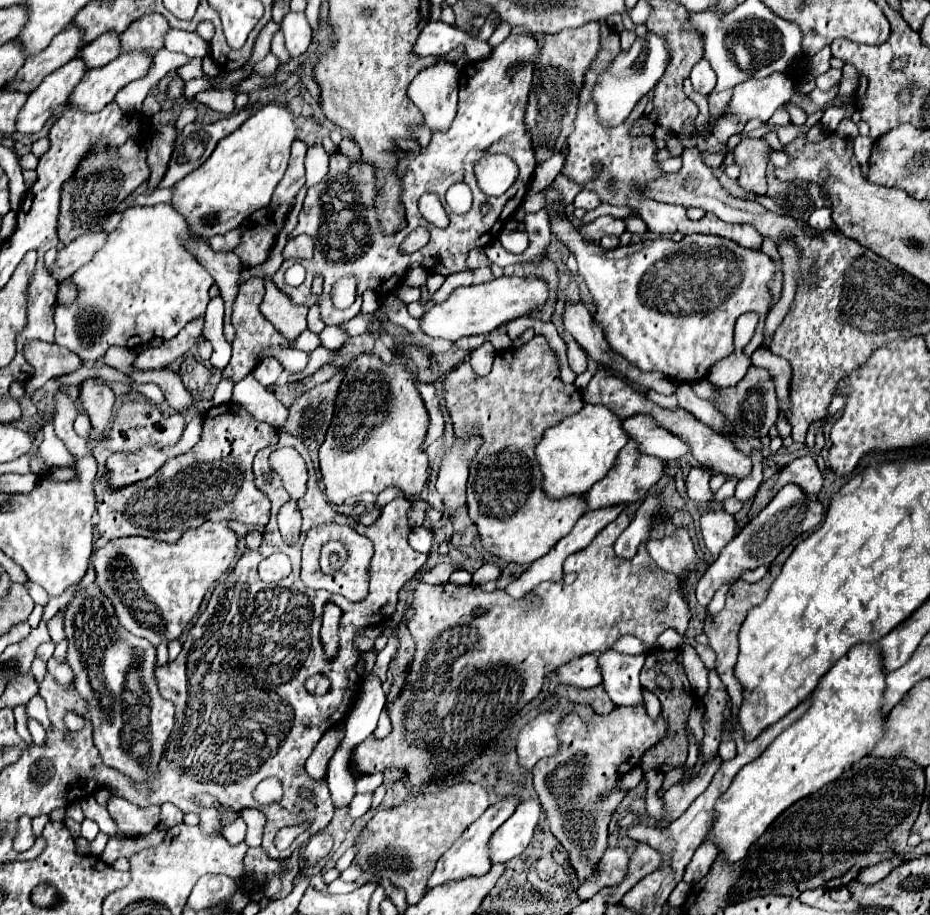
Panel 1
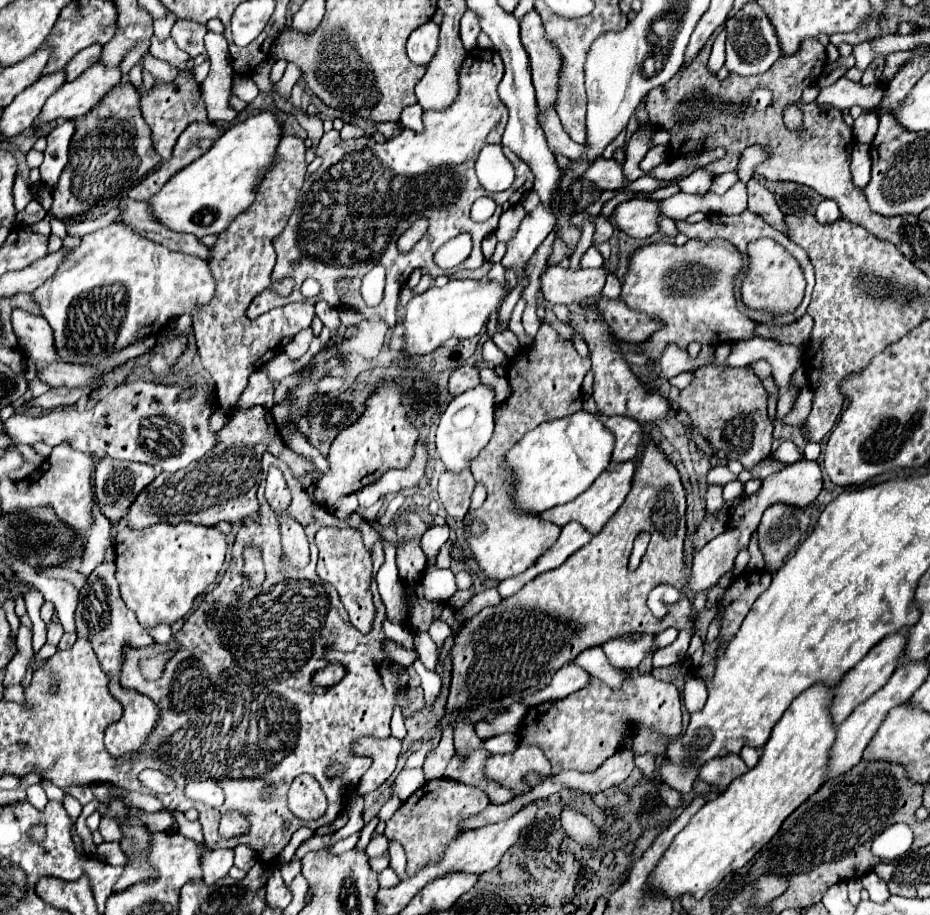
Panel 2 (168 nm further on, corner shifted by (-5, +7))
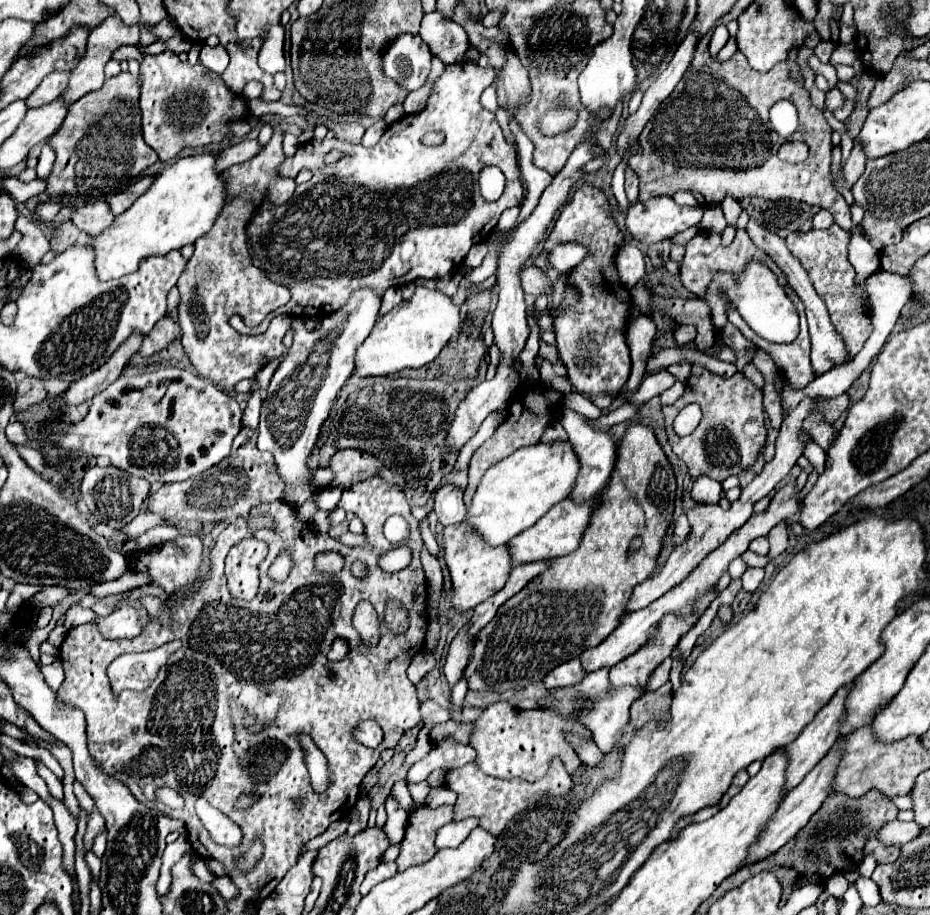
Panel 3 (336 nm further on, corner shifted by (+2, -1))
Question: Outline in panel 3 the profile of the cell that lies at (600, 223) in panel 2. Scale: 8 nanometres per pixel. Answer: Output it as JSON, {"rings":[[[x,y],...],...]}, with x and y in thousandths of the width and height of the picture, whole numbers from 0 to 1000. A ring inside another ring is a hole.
{"rings":[[[603,267],[590,275],[590,286],[599,295],[610,297],[610,295],[618,293],[631,278],[633,278],[633,273],[627,267]]]}

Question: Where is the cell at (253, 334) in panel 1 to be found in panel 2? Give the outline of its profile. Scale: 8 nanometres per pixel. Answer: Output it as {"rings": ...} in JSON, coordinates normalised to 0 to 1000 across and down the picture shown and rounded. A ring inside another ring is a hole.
{"rings":[[[305,149],[297,162],[292,184],[284,190],[284,197],[280,199],[280,205],[275,210],[271,225],[267,230],[262,230],[260,234],[256,234],[249,240],[249,245],[241,254],[234,256],[232,267],[226,271],[224,289],[226,289],[226,297],[232,308],[232,321],[222,334],[213,337],[213,341],[206,343],[206,358],[209,358],[209,367],[211,367],[211,378],[213,378],[213,385],[217,391],[217,400],[228,411],[228,415],[232,420],[232,431],[237,437],[237,446],[241,446],[243,450],[247,450],[254,444],[260,426],[265,424],[267,411],[273,404],[277,404],[282,398],[286,398],[290,391],[299,389],[305,383],[305,378],[323,361],[333,356],[333,352],[338,348],[338,332],[333,332],[333,330],[295,337],[292,341],[282,343],[275,350],[269,350],[263,344],[265,337],[271,330],[271,326],[275,326],[284,317],[297,317],[297,321],[301,321],[301,323],[310,323],[316,317],[316,306],[312,306],[312,304],[301,306],[301,308],[292,306],[292,293],[295,293],[295,284],[297,284],[292,262],[301,256],[301,251],[305,251],[305,245],[310,243],[310,236],[312,236],[314,227],[318,225],[318,214],[320,214],[327,192],[329,192],[329,173],[327,170],[329,170],[327,153],[323,153],[318,149]]]}

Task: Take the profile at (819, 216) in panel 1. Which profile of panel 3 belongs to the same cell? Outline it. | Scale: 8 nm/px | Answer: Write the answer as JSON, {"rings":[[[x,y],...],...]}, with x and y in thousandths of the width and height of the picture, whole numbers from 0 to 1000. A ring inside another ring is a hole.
{"rings":[[[881,230],[874,240],[872,240],[874,249],[891,249],[896,245],[896,236],[889,232],[889,230]]]}

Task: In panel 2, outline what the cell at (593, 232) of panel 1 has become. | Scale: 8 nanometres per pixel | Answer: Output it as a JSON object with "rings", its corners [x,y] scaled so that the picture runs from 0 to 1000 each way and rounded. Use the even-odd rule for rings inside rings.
{"rings":[[[682,216],[662,225],[665,249],[680,260],[697,260],[705,256],[710,234],[710,219],[701,216]]]}

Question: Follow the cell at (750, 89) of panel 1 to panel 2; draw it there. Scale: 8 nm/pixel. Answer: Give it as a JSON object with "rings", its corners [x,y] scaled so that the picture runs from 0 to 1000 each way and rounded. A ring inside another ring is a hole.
{"rings":[[[815,96],[813,101],[809,101],[804,114],[806,114],[809,118],[813,118],[813,120],[822,120],[822,118],[828,114],[828,109],[830,109],[830,103],[828,103],[824,96]]]}

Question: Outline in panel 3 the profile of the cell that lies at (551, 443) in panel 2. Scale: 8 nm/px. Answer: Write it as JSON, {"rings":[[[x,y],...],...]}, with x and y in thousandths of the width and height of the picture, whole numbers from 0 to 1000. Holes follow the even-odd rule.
{"rings":[[[612,481],[562,487],[522,516],[509,544],[509,553],[502,557],[502,568],[526,595],[545,595],[552,586],[571,577],[582,564],[586,564],[595,551],[601,551],[616,538],[623,514],[625,505]]]}

